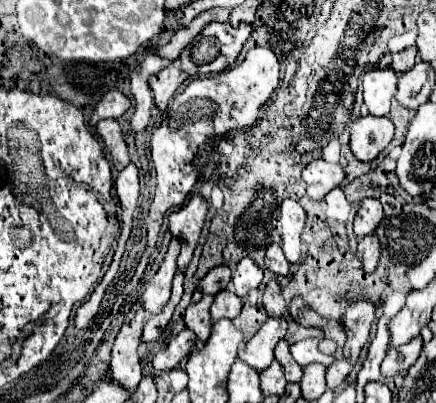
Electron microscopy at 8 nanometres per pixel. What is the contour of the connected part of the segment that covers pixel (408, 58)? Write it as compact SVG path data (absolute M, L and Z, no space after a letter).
M409 47L401 53L393 53L393 63L391 63L391 69L395 73L401 73L401 71L411 71L411 67L415 65L415 59L417 59L417 47Z

